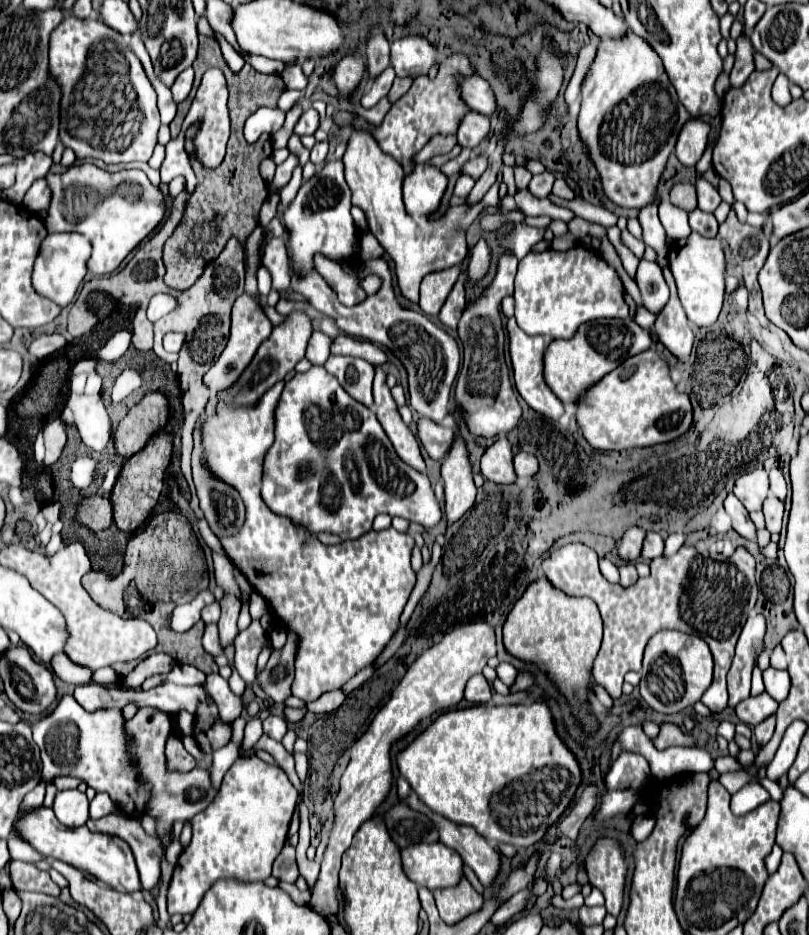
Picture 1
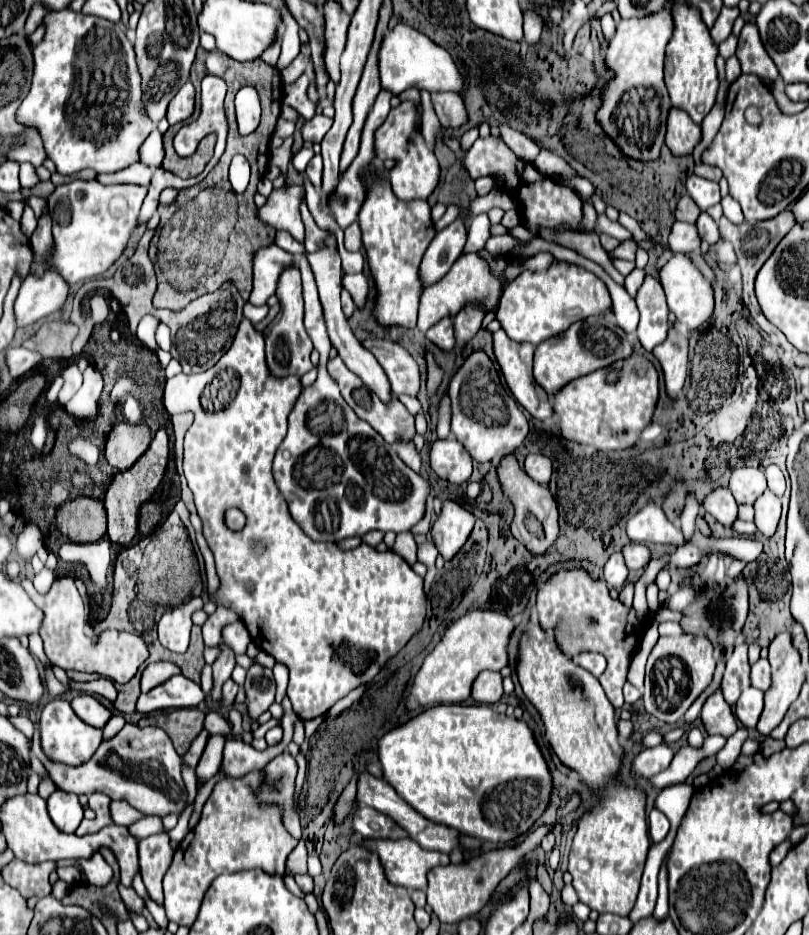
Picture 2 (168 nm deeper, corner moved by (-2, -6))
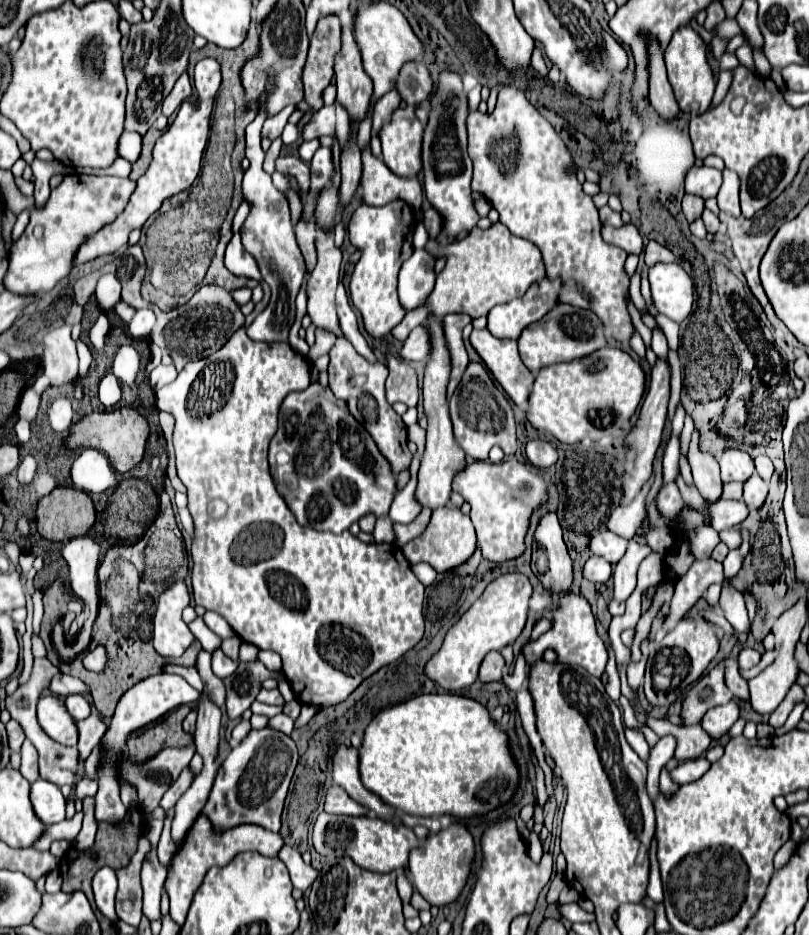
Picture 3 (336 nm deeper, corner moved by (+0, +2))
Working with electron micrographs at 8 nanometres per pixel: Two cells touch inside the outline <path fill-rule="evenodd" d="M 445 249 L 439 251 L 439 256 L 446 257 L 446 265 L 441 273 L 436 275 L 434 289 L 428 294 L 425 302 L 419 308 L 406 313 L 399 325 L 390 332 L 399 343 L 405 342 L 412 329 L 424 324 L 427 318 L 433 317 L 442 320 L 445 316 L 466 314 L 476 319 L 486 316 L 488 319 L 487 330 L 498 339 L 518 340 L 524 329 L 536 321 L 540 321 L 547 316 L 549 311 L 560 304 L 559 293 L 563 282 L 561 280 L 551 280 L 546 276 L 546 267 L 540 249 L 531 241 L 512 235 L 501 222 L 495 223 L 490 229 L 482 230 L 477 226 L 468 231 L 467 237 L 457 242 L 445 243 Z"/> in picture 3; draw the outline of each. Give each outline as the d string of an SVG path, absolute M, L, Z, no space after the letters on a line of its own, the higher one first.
M501 222L495 223L490 229L486 230L475 226L468 231L467 237L457 242L445 243L443 247L445 249L442 252L439 251L438 255L446 257L447 263L441 273L436 275L434 289L431 290L431 293L428 294L425 302L419 308L406 313L399 325L390 332L392 337L398 340L400 344L405 342L412 329L424 324L429 317L442 320L445 316L456 314L466 314L472 319L486 316L493 307L511 301L514 297L523 296L532 284L540 281L542 277L546 277L546 267L540 249L531 241L512 235L511 231L506 229Z
M542 277L532 284L523 296L497 305L486 315L487 330L498 339L518 340L524 329L547 316L560 304L559 293L563 282Z

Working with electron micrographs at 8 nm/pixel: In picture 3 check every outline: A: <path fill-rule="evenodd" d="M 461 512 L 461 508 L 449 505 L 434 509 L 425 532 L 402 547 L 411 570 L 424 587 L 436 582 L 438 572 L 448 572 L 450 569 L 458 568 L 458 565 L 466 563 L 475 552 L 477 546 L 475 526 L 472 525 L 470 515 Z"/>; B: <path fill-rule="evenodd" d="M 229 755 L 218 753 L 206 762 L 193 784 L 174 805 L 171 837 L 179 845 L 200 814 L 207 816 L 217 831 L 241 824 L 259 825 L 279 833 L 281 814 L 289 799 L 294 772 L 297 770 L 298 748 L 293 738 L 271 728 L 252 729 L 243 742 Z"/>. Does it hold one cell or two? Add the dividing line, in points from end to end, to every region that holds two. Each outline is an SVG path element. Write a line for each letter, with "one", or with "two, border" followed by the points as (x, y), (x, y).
A: two, border (411, 565), (423, 560), (437, 572)
B: two, border (224, 757), (214, 776), (207, 800), (202, 806), (202, 813)

